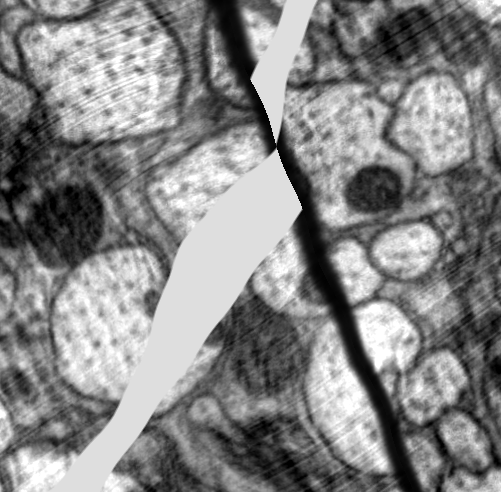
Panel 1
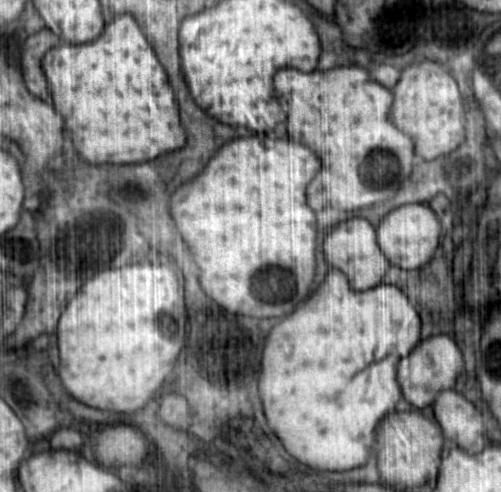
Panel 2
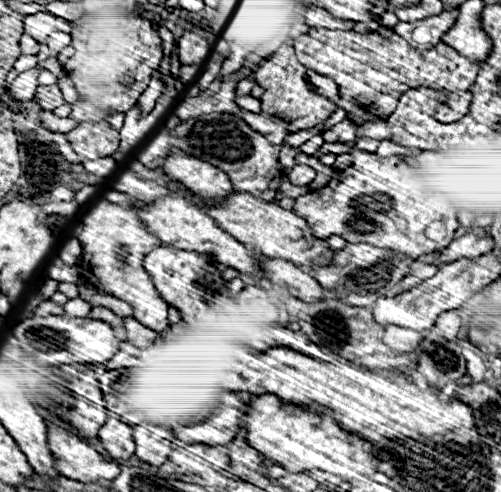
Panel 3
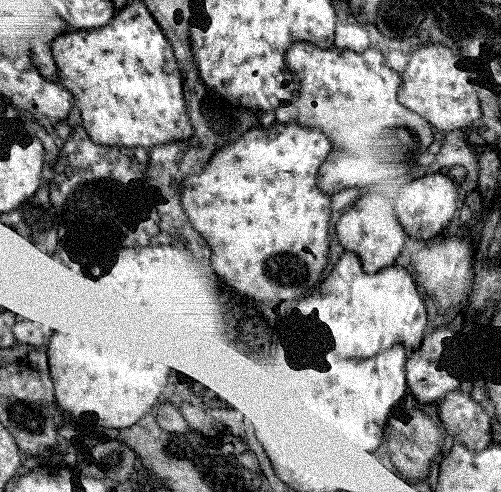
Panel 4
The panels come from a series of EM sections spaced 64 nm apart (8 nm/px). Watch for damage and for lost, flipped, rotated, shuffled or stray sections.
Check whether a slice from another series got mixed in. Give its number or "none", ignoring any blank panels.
3

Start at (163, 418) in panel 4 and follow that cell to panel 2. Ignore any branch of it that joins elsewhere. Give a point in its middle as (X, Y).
(175, 413)

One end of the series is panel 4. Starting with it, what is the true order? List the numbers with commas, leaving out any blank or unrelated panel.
4, 1, 2

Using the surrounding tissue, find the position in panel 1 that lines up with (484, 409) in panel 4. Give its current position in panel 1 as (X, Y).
(487, 430)

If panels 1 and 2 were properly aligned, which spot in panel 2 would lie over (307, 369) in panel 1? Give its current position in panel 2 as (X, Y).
(263, 368)

